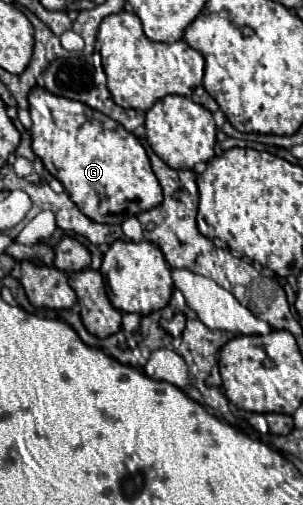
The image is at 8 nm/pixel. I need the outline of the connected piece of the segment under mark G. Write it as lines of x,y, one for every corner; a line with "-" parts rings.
35,87
29,93
29,113
33,119
31,139
35,155
41,157
45,169
63,183
65,193
71,197
71,201
75,201
75,205
79,205
79,209
83,209
83,215
91,217
91,221
121,225
127,217
153,209
155,205
159,205
159,201
163,201
163,189
159,189
159,181
151,169
145,147
117,121
95,109
89,109
79,101
51,95
41,87

